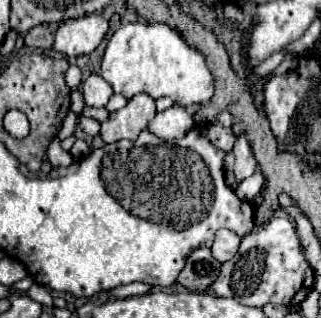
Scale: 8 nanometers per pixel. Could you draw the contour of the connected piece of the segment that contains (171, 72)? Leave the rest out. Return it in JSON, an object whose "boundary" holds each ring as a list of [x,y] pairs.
{"boundary":[[[146,20],[122,24],[112,34],[102,56],[100,74],[112,84],[114,92],[128,100],[146,92],[152,98],[168,96],[182,106],[190,106],[206,104],[214,92],[214,80],[204,64],[204,56],[194,48],[188,48],[184,38],[178,32],[172,32],[166,24],[152,24]]]}

